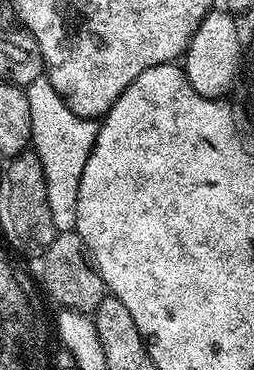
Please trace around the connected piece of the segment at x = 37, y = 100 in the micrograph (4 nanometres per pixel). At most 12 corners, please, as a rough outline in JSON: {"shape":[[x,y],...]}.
{"shape":[[49,76],[24,86],[30,143],[59,233],[75,232],[80,175],[99,122]]}

